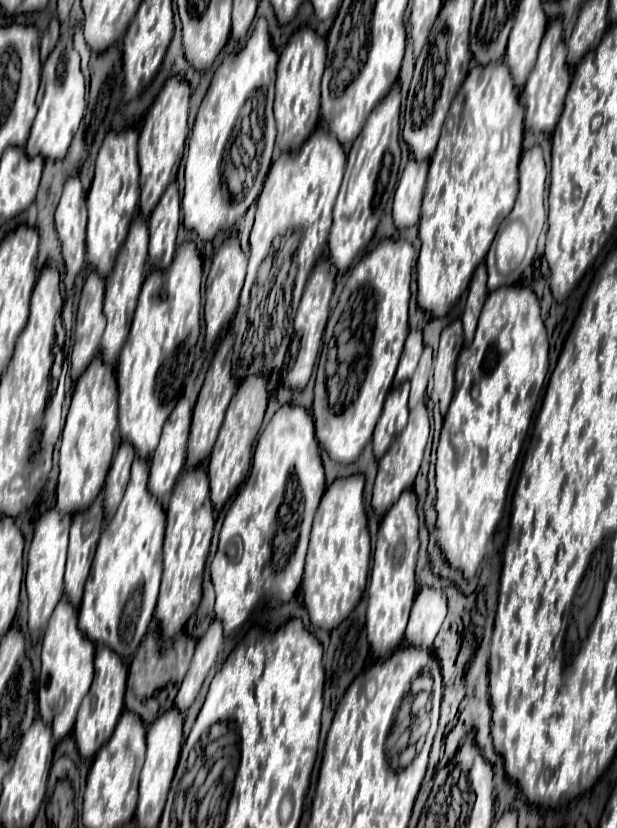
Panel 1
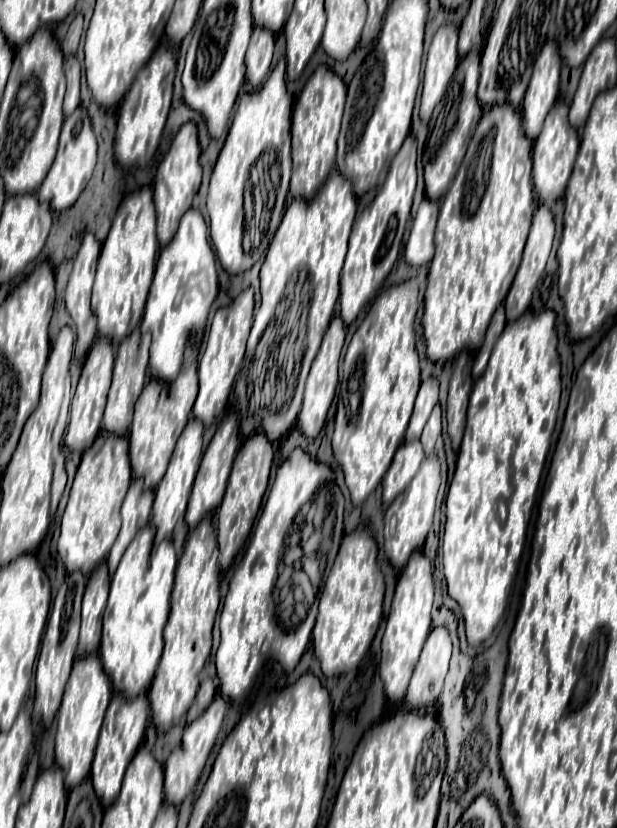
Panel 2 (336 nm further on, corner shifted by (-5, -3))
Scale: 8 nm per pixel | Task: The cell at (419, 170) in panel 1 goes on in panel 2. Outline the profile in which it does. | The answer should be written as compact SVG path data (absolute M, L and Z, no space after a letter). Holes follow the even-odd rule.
M423 199L421 207L419 207L419 211L415 215L409 241L405 245L407 265L421 267L421 265L431 263L431 259L435 255L433 235L435 235L437 215L439 215L439 203L431 201L431 199Z

